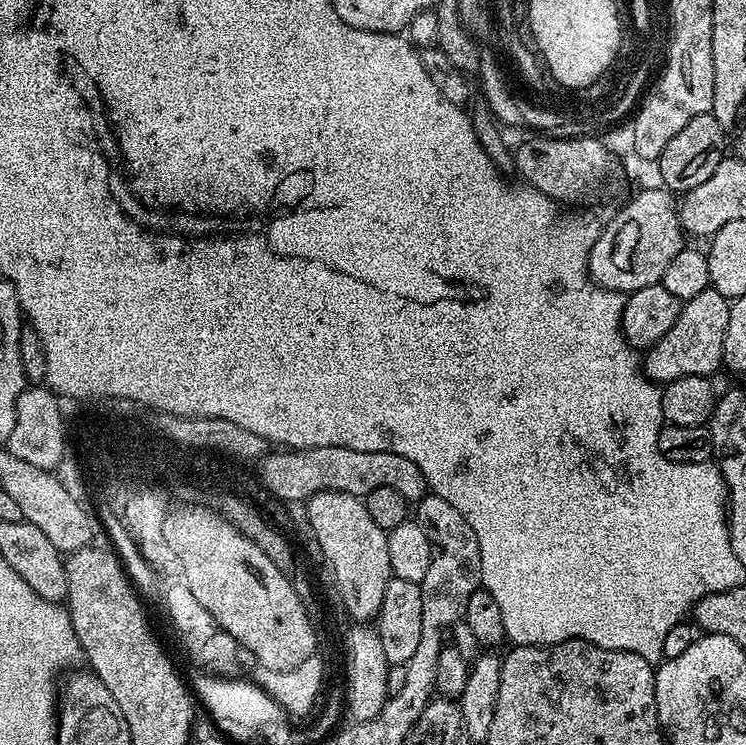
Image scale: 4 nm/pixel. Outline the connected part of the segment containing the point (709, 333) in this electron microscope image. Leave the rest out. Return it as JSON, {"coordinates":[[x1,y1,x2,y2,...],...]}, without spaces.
{"coordinates":[[708,287,695,298,680,305,678,322,658,338,658,342,647,349,642,356,642,371,649,380,663,386,672,380,687,376,706,376,721,371,724,362,726,326,730,322,729,297,718,294,718,290]]}

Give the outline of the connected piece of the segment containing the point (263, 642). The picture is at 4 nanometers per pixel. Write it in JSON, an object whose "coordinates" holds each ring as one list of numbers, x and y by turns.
{"coordinates":[[219,511,184,512,184,516,172,516,172,540,175,548,180,548,184,556,184,567,188,567,188,580,194,581,195,597,213,617,221,632,228,632,246,653,257,656,264,664,277,670,289,670,296,660,308,650,310,634,308,623,302,618,299,603,292,596,292,587,287,588,289,577,250,538,246,538,220,515]]}

